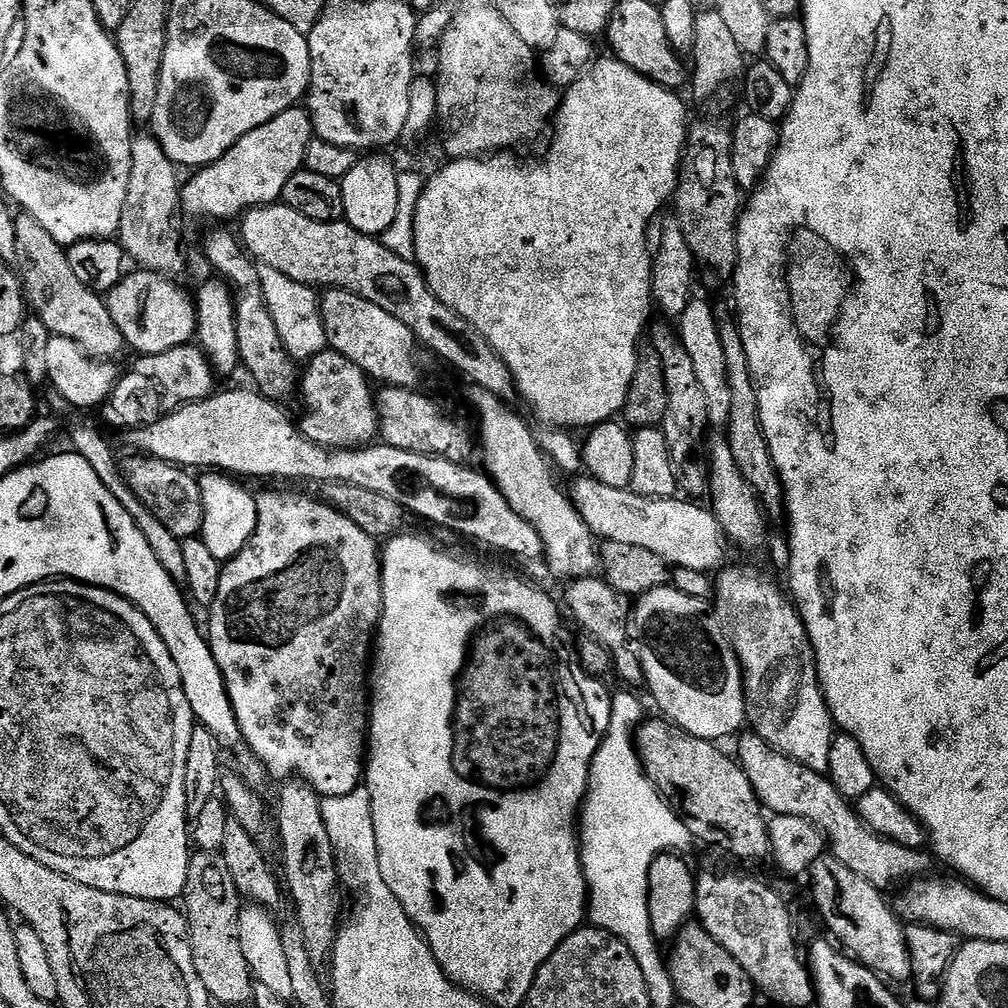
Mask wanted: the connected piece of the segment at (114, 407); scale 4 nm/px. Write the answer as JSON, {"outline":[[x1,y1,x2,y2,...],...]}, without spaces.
{"outline":[[189,342,162,354,140,356,137,364,119,381,115,381,110,395,103,401,104,420,112,428,145,428,178,410,183,404,193,404,213,395,217,387,217,373,204,349]]}

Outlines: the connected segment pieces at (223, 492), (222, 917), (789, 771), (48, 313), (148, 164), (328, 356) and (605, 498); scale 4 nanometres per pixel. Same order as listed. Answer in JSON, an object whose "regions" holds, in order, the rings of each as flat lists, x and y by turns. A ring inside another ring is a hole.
{"regions":[[[208,470,199,477,202,490,204,521,200,527,200,539,206,542,206,550,214,554,217,562,233,560,251,542,258,522,256,496,243,488,239,479,216,470]],[[197,851,191,857,182,904,186,909,194,964,198,976,202,978,202,986,206,986,213,1001,217,1005,240,1004,244,996,251,997,254,992,254,973,246,962,246,954,242,954,240,937,242,897,223,855]],[[743,736,739,737,740,745,737,746,735,755,746,778,750,778,750,786,754,786,754,794,760,799,760,803,769,813,778,816,806,818,823,832,831,855,850,870,854,870,858,878,866,878,866,882,870,882,875,888,888,890,891,884,903,885,913,878,923,877,923,872,934,864,933,857,927,851,924,853,924,850,898,846,894,841,884,840,876,832,870,831,862,823,850,801,838,794,827,775,810,770,797,760,791,760,781,752,774,751,764,743,761,736]],[[21,211,15,219,18,264,22,269,26,300,49,333,56,338,61,336,64,340,73,340,77,349,93,357,100,356,96,358,108,358,104,356,116,356,120,351,125,351,124,336,118,330,114,318,110,318,105,297,87,288,74,275,65,245,54,242,54,238,46,234,45,228,29,212]],[[145,134,137,135,132,142,132,169,130,170,130,182,128,193,122,206,122,222,118,233,118,243,129,257,137,260,141,269,149,272,158,272,169,278,179,277,179,272,184,268,184,252,180,249,180,228,176,225,176,212,181,211,180,193,182,180,176,177,177,165,164,153,162,146,155,136]],[[325,350,307,361,305,370,298,380,299,395,304,395,304,417,298,420,298,427,310,442,327,448,362,448,377,439,380,431,380,415,376,413,376,396,368,373,362,371,350,358,341,352]],[[587,474,576,479,580,478,570,487,570,499,593,536,604,542,642,546,642,550,658,554,670,566,686,570,712,574,721,567,719,564,724,560,726,537,716,521,716,515,707,507,699,508,696,505,699,503,684,498,651,500,648,496,638,496,628,488,606,486]]]}

